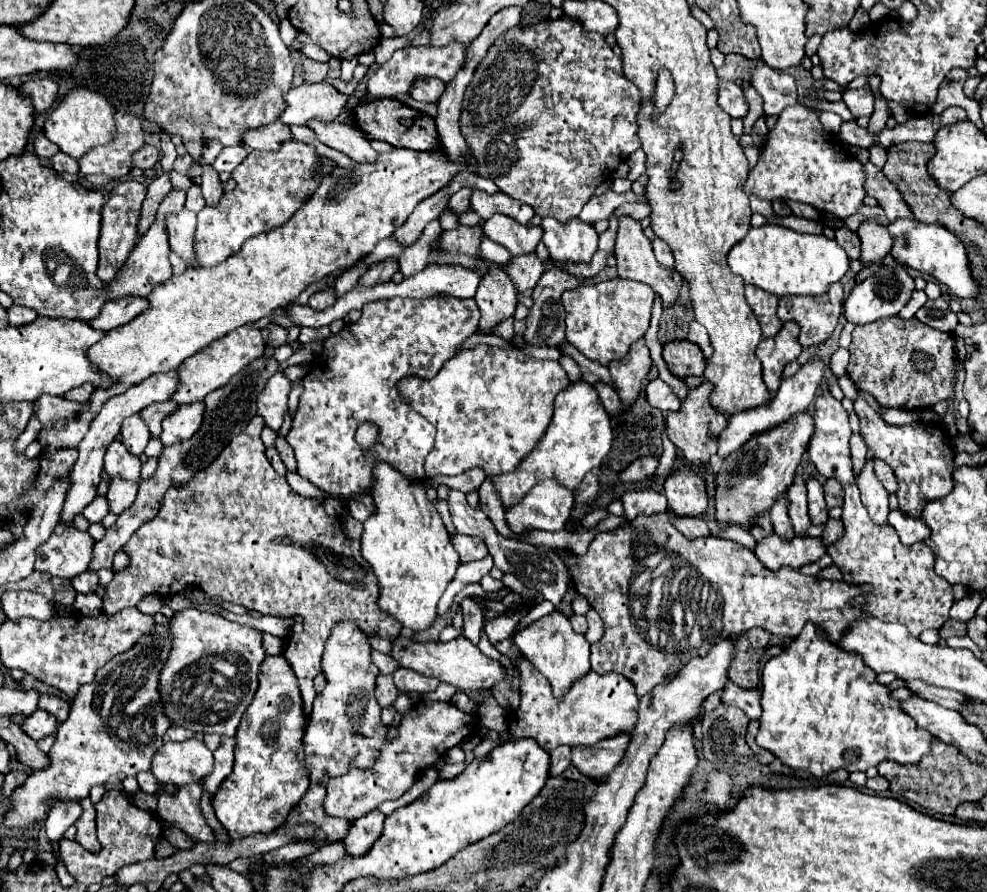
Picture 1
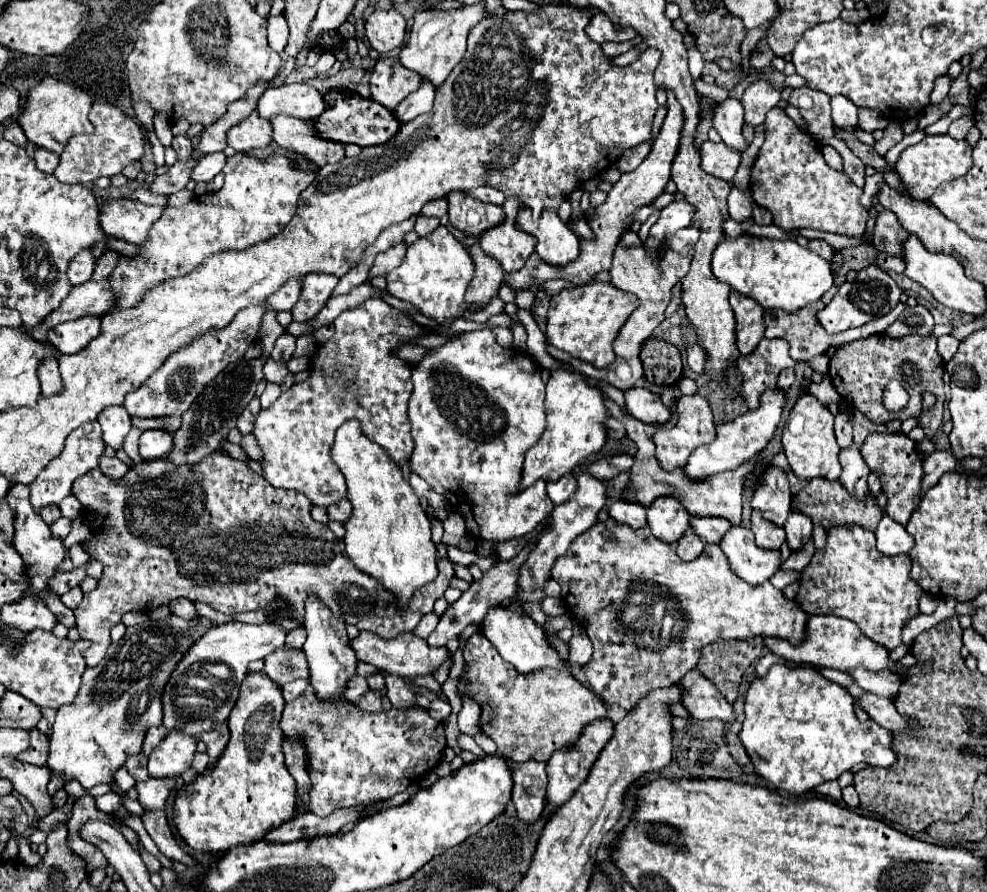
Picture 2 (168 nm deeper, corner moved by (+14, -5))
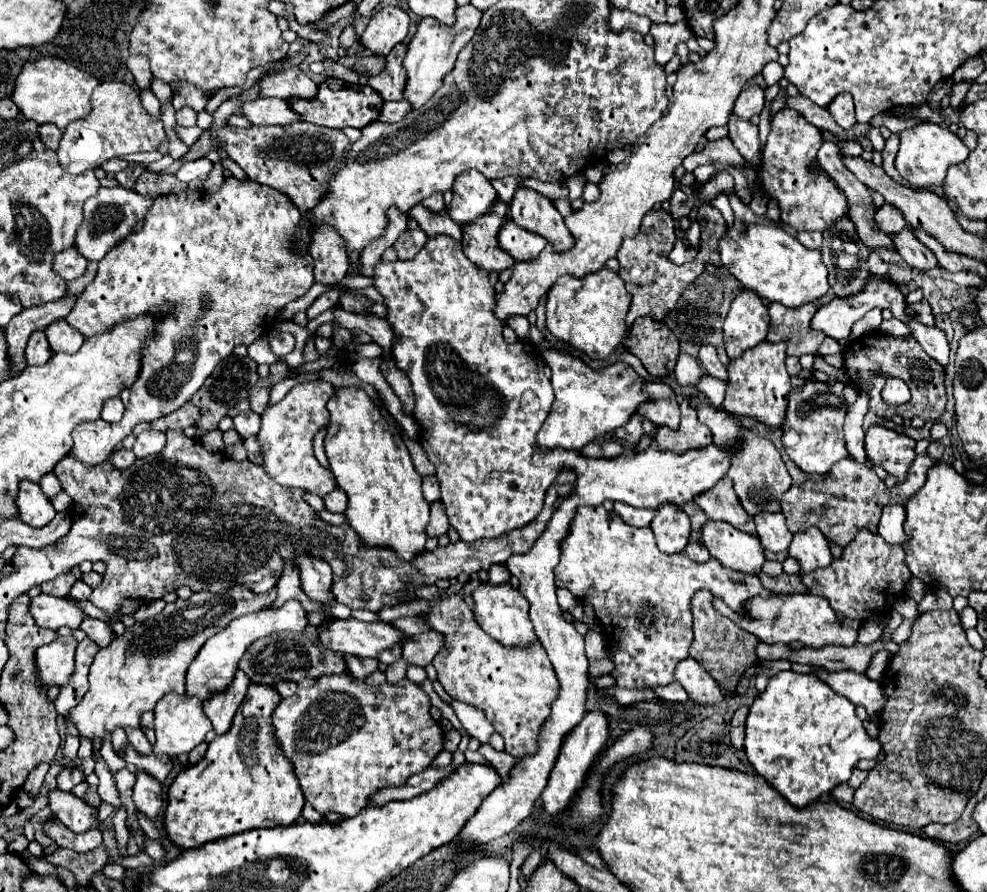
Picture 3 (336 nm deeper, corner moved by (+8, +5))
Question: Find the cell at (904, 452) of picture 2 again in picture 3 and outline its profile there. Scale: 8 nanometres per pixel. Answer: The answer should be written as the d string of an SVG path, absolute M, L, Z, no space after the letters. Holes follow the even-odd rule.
M870 427L866 431L866 455L874 465L886 469L888 475L896 477L898 483L904 483L912 461L916 441L904 433L896 433L886 427Z

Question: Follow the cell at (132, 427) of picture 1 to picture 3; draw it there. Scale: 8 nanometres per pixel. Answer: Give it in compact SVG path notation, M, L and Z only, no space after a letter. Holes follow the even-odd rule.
M112 397L104 403L104 407L102 407L102 419L104 421L116 423L122 419L122 415L124 415L124 405L122 405L120 397Z

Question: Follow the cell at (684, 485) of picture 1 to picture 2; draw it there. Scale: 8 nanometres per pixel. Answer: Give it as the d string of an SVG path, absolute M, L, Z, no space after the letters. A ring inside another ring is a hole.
M658 497L650 507L648 507L648 527L652 535L668 545L676 543L684 531L690 525L690 515L678 503L678 499L672 497Z

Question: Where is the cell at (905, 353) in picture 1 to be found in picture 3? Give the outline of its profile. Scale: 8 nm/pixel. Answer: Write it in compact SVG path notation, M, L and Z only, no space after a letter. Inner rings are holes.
M880 331L866 333L858 339L854 339L844 349L844 371L850 379L850 383L860 385L868 393L870 409L882 417L892 419L894 415L902 415L904 419L922 417L924 421L938 421L946 407L946 387L944 387L944 367L932 359L914 337L892 337ZM890 377L900 377L908 383L912 391L912 399L904 407L890 407L882 401L880 391Z

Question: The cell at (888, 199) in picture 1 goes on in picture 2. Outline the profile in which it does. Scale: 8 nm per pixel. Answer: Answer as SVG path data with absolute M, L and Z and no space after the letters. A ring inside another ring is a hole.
M872 199L872 205L878 209L876 227L874 227L874 247L882 253L902 257L902 243L910 237L910 233L898 223L896 215L884 209L878 199Z

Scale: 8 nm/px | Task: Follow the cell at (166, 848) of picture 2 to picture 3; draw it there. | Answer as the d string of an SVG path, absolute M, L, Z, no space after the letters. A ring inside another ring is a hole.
M138 771L132 799L134 799L136 807L138 807L138 811L144 813L146 819L150 819L154 823L160 809L162 809L162 805L164 805L164 801L162 801L162 785L154 777L148 777L146 773Z

